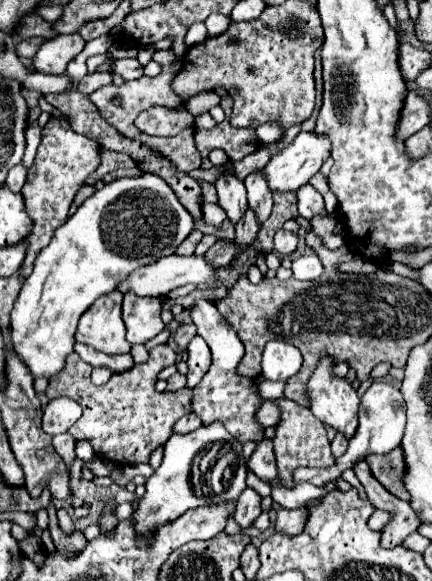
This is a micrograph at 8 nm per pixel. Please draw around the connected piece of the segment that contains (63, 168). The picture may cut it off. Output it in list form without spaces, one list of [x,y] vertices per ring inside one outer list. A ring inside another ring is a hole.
[[[64,118],[48,120],[48,124],[42,130],[42,142],[36,152],[36,160],[28,169],[26,184],[22,188],[26,200],[26,212],[34,222],[34,232],[28,244],[28,252],[20,268],[20,274],[24,278],[32,272],[32,262],[36,254],[50,244],[54,230],[66,222],[76,192],[82,188],[86,176],[98,168],[98,164],[100,164],[100,146],[96,140],[72,132],[70,124]]]

